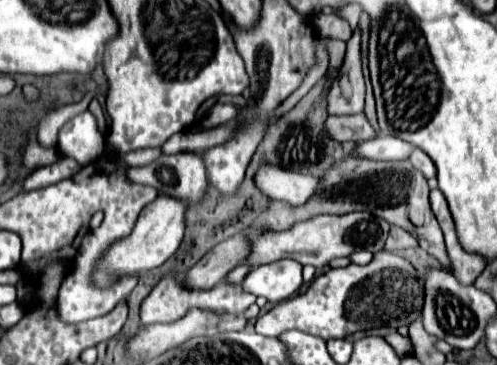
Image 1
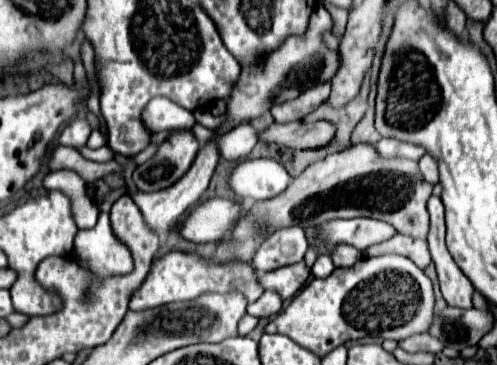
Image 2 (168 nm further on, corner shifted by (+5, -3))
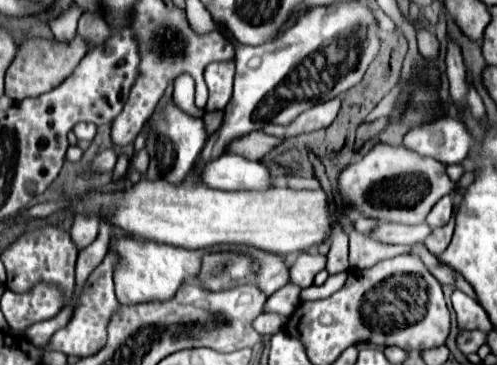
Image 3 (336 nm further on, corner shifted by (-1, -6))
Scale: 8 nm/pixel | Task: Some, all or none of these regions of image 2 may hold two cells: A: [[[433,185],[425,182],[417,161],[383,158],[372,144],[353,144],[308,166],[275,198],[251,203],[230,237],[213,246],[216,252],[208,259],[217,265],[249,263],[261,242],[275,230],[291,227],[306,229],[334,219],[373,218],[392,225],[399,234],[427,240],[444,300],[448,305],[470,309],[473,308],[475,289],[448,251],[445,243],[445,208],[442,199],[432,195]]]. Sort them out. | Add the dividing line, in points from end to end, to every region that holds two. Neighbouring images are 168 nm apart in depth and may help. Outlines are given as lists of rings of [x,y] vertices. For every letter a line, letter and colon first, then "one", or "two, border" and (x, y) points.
A: two, border (432, 196), (426, 201), (428, 212), (427, 239)

